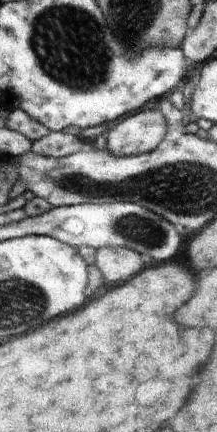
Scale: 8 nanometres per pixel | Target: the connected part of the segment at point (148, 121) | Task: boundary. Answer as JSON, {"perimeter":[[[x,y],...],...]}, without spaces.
{"perimeter":[[[142,110],[127,116],[107,133],[107,150],[117,156],[151,154],[163,144],[169,131],[169,121],[163,111]]]}

